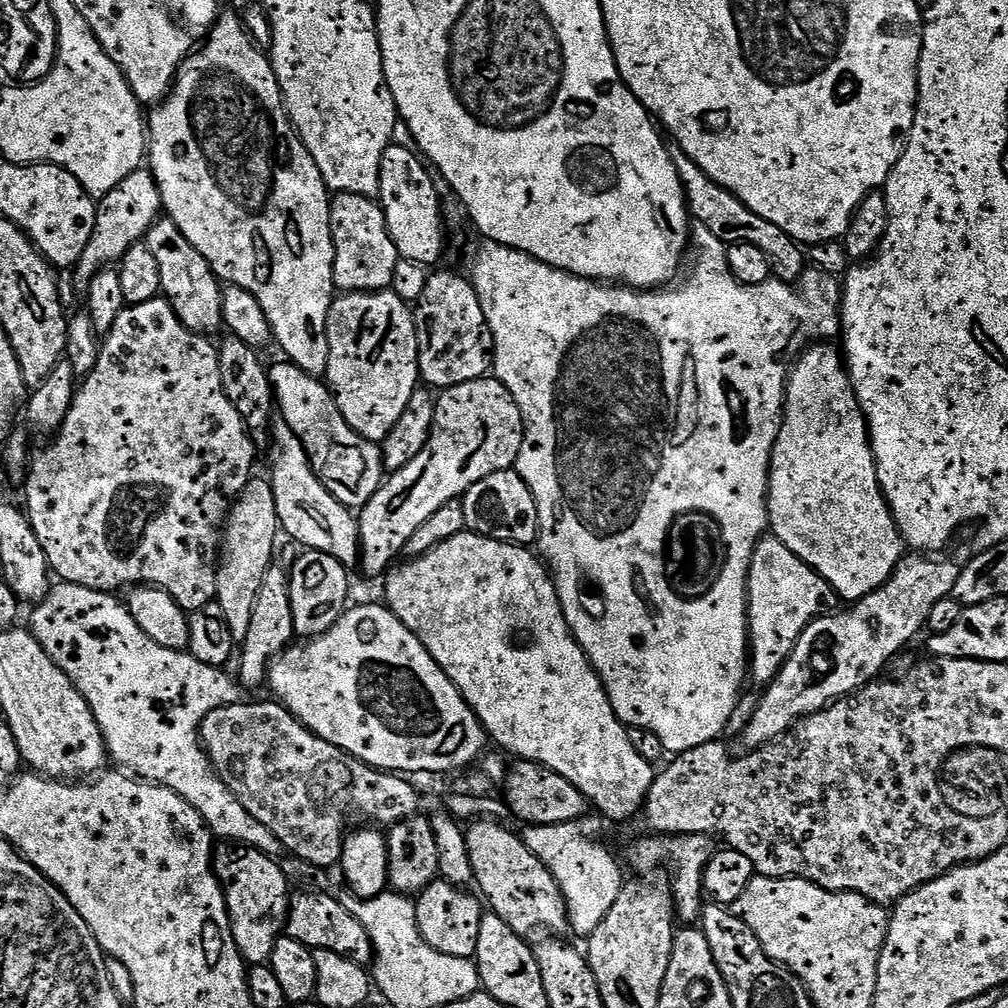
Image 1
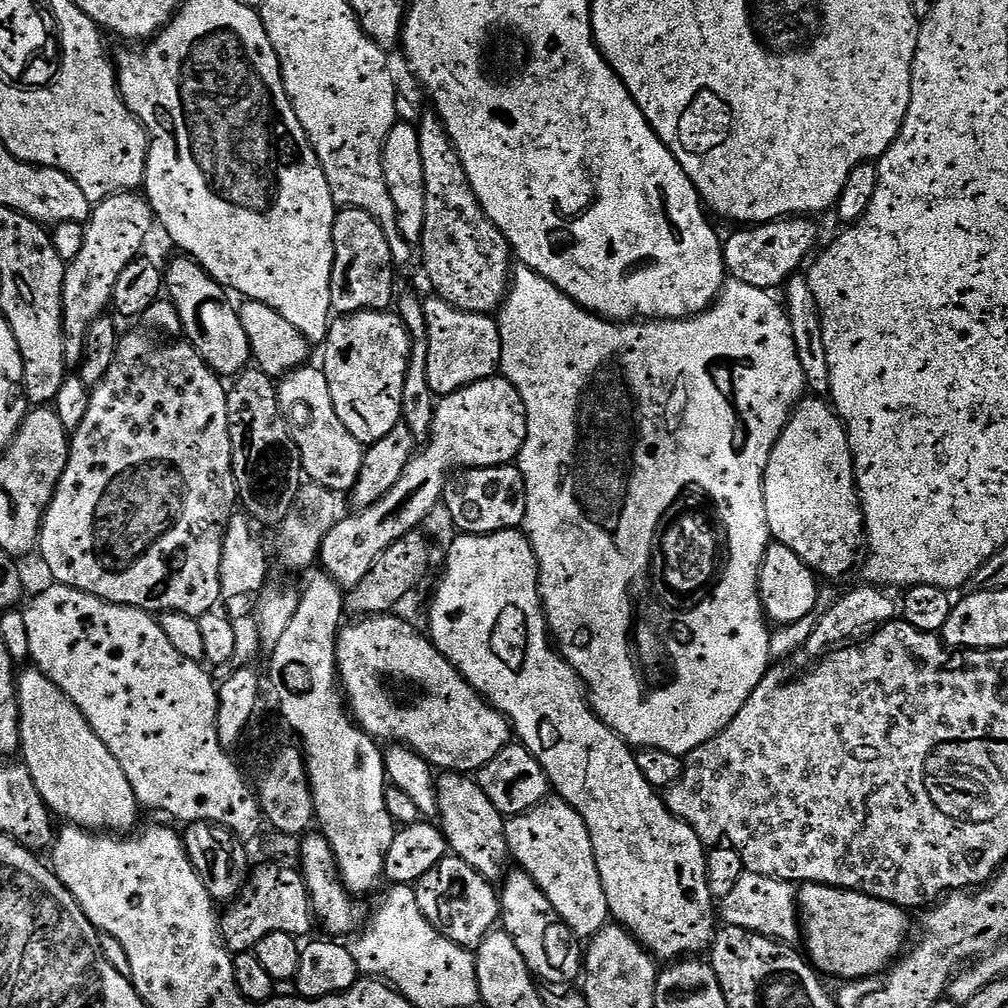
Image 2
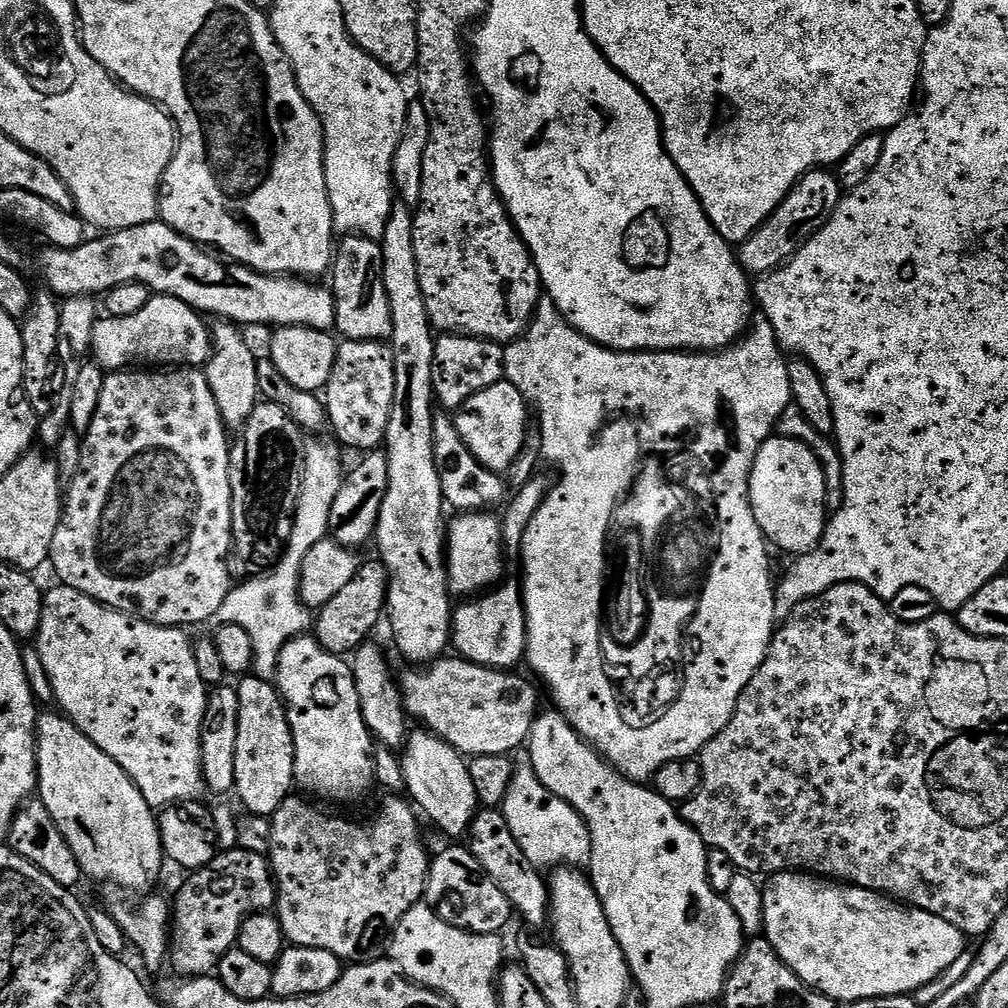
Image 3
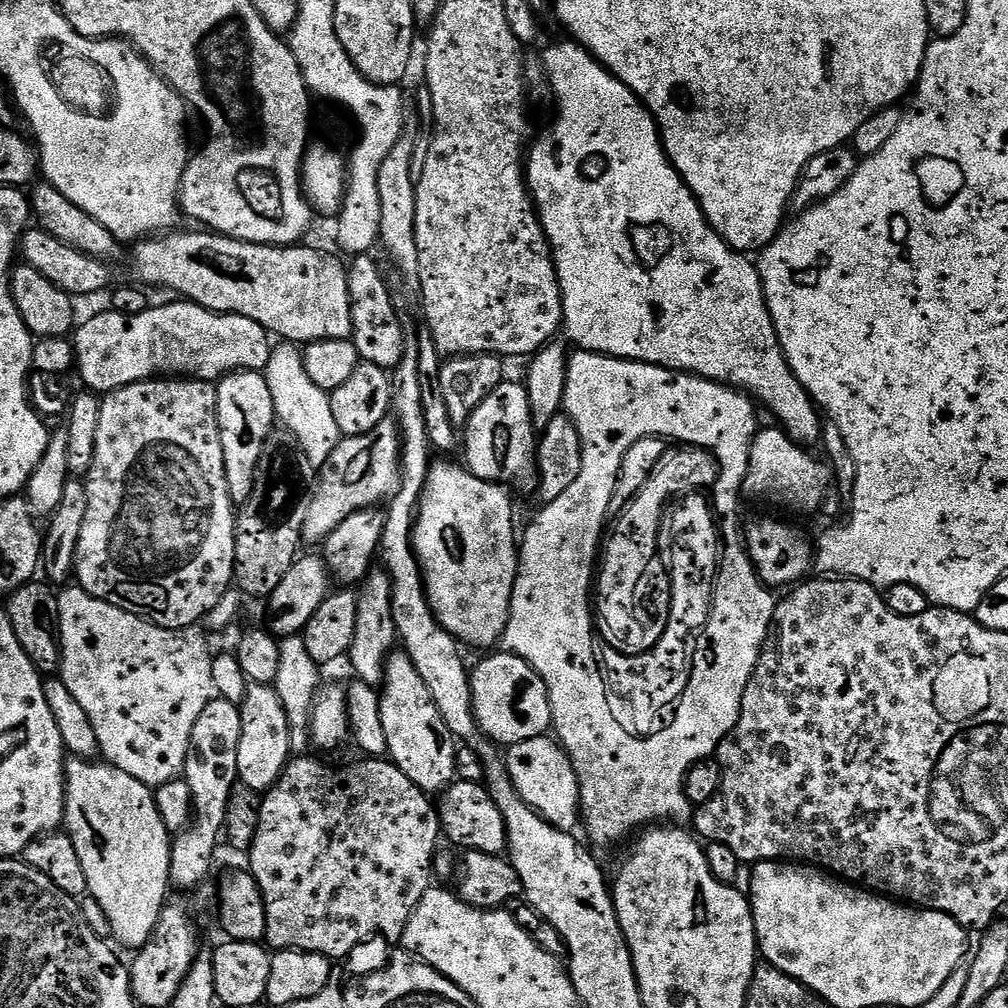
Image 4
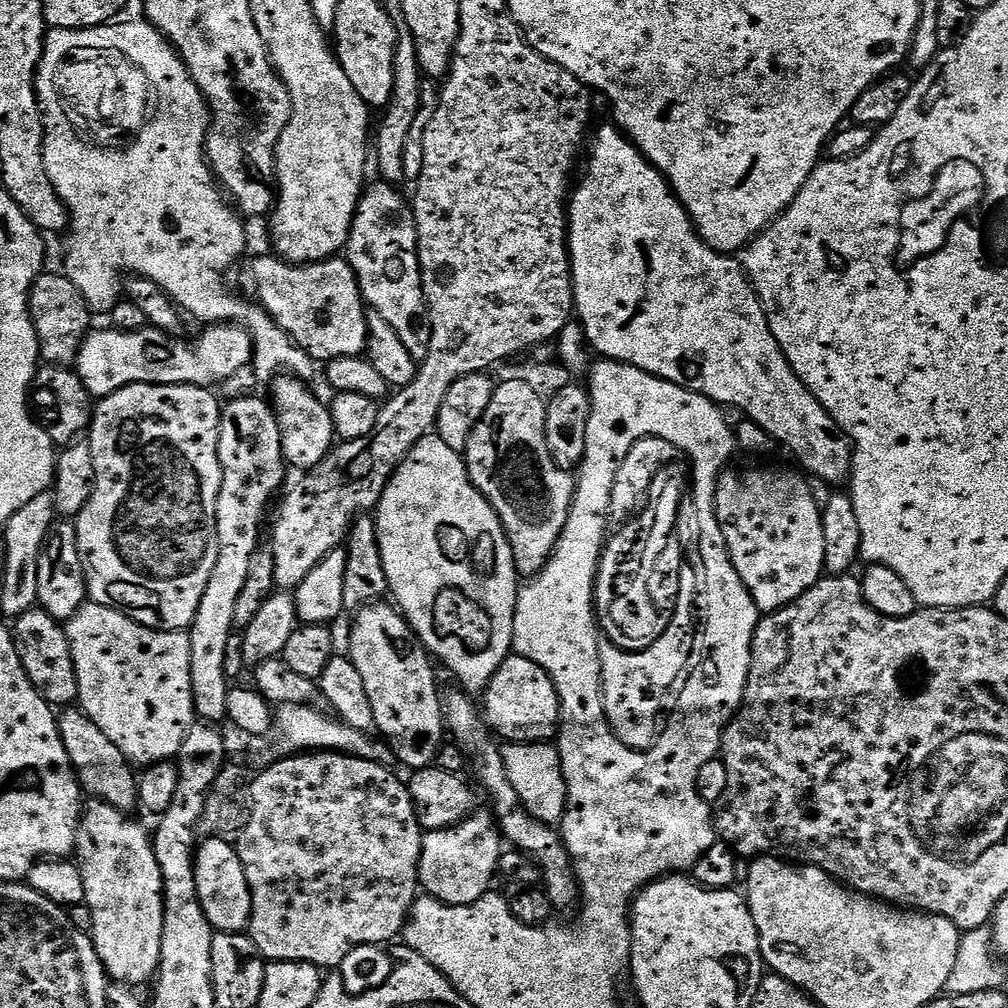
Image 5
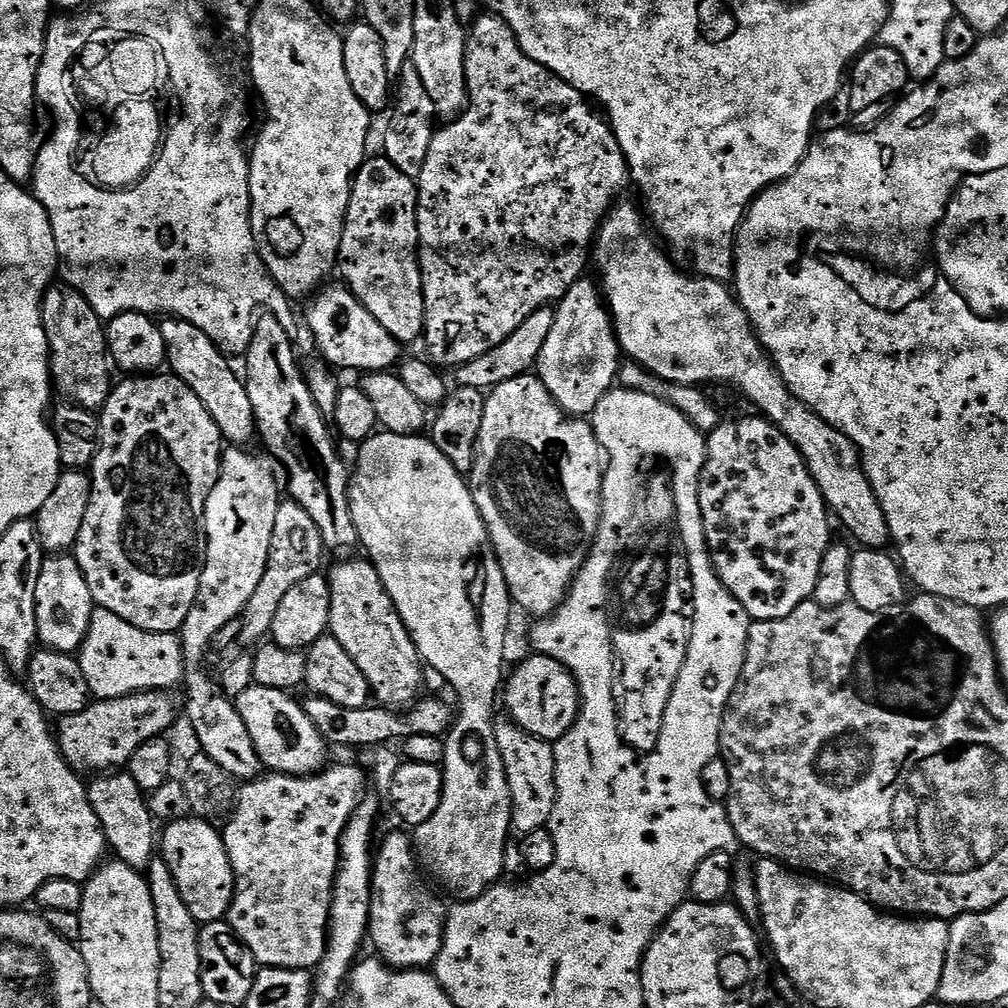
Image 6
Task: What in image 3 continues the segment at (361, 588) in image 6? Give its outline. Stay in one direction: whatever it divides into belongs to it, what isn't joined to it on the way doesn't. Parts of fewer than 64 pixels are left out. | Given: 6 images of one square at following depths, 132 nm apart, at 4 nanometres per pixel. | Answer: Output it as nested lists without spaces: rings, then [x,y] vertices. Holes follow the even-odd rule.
[[[427,730],[419,731],[409,731],[400,756],[407,795],[411,803],[425,817],[428,815],[446,835],[467,837],[480,804],[478,794],[474,794],[468,760],[455,748],[451,748],[442,737]]]

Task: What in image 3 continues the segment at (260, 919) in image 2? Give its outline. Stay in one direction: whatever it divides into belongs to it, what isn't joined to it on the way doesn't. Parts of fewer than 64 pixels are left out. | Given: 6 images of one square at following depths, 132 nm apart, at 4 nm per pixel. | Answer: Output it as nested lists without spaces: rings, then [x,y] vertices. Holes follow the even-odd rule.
[[[232,846],[229,852],[217,851],[216,857],[204,868],[195,869],[192,876],[180,888],[174,900],[174,927],[170,932],[170,968],[181,977],[207,976],[219,969],[222,958],[237,947],[242,922],[250,916],[267,913],[276,907],[276,880],[272,877],[272,865],[265,853],[251,852]]]

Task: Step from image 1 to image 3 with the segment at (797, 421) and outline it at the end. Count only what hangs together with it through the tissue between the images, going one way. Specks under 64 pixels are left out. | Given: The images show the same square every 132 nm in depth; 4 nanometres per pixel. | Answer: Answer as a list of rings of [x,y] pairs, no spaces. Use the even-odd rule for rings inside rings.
[[[773,434],[758,450],[754,458],[754,466],[750,470],[748,483],[748,501],[754,510],[754,522],[762,530],[765,540],[769,545],[781,548],[791,554],[813,552],[824,536],[824,528],[830,519],[828,504],[828,480],[824,477],[824,468],[820,460],[800,440],[791,440],[788,436]]]

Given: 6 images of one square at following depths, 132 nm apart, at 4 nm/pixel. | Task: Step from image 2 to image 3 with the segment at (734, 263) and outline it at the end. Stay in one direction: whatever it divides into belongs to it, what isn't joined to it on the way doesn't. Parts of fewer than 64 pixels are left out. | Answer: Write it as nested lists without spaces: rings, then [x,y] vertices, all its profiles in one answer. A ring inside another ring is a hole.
[[[823,167],[812,169],[792,187],[790,194],[786,194],[786,198],[776,207],[774,214],[770,214],[770,218],[766,218],[766,222],[762,222],[762,226],[758,226],[758,230],[754,230],[754,234],[750,234],[750,238],[746,238],[744,243],[739,245],[740,265],[744,267],[745,272],[756,278],[775,272],[777,268],[787,264],[788,259],[813,234],[822,230],[822,226],[826,226],[826,222],[840,205],[841,199],[839,175]]]

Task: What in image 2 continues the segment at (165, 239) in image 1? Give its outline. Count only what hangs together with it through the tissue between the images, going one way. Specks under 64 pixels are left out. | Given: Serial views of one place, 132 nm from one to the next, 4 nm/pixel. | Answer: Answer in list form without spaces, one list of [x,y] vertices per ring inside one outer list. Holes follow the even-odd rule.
[[[184,254],[177,257],[169,262],[168,268],[166,264],[164,287],[167,299],[177,308],[183,339],[200,353],[217,376],[235,378],[252,360],[250,338],[246,338],[246,330],[242,328],[237,305],[228,301],[229,293],[201,264]]]

